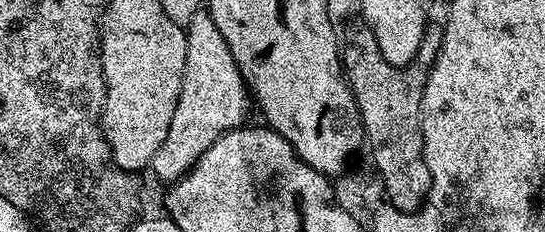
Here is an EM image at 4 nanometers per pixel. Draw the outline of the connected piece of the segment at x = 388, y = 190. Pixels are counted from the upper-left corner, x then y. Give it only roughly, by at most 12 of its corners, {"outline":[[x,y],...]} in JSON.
{"outline":[[362,19],[341,60],[383,192],[401,211],[431,192],[423,88],[443,34],[415,60],[381,55]]}

